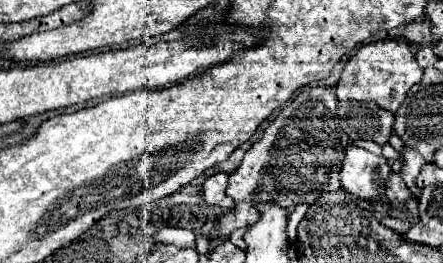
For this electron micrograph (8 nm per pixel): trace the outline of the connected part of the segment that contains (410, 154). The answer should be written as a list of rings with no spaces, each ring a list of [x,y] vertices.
[[[405,146],[405,148],[399,152],[399,160],[401,160],[401,178],[405,180],[407,188],[409,188],[415,196],[419,196],[421,190],[417,188],[415,178],[417,178],[417,174],[419,174],[419,170],[425,166],[425,158],[423,158],[415,148],[407,148],[407,146]]]

